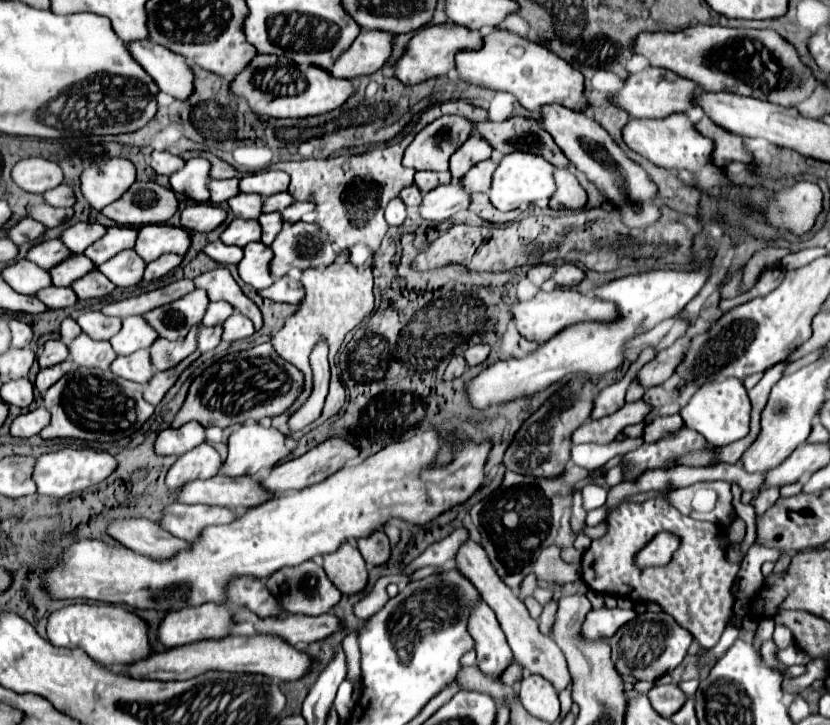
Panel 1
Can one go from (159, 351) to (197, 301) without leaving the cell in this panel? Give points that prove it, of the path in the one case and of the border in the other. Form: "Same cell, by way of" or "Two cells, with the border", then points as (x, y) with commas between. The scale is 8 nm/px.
Two cells, with the border (159, 337), (167, 338), (171, 341), (179, 340), (183, 337), (186, 337), (186, 334), (195, 325), (199, 326)

